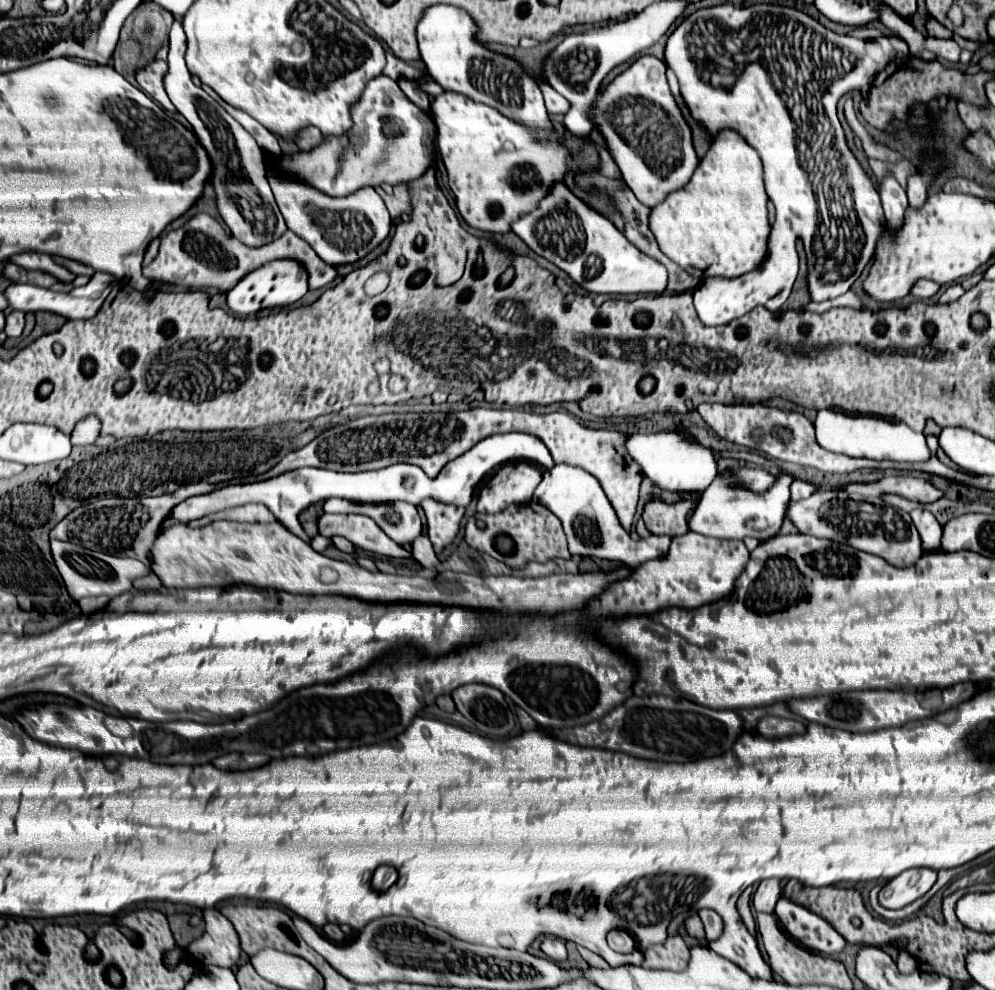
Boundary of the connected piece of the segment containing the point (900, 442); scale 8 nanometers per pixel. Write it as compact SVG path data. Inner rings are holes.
M824 409L818 411L818 417L814 421L816 427L816 439L818 443L834 453L844 453L850 457L866 457L876 461L928 461L930 449L926 445L926 437L914 429L910 429L902 421L886 421L882 417L860 417L860 415L848 415L836 409Z

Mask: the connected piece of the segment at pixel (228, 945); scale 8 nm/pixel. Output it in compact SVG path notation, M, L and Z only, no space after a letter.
M204 909L204 921L206 931L202 939L190 943L188 953L202 963L236 967L242 957L242 949L234 925L218 909Z

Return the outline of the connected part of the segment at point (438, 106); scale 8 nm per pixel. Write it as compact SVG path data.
M444 91L432 101L430 113L436 123L436 141L448 169L448 183L456 195L458 211L468 225L488 233L510 231L512 221L532 211L554 181L566 177L570 171L578 175L588 173L598 163L592 147L586 147L578 157L568 151L558 129L556 133L544 133L522 127L496 109L460 93Z

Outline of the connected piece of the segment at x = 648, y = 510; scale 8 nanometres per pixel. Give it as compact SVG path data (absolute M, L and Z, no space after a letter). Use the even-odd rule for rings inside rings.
M678 493L678 495L682 501L672 503L672 505L664 503L660 497L652 497L646 503L642 519L650 533L676 537L676 535L684 535L688 531L690 511L696 509L702 493ZM686 499L692 499L692 503Z

